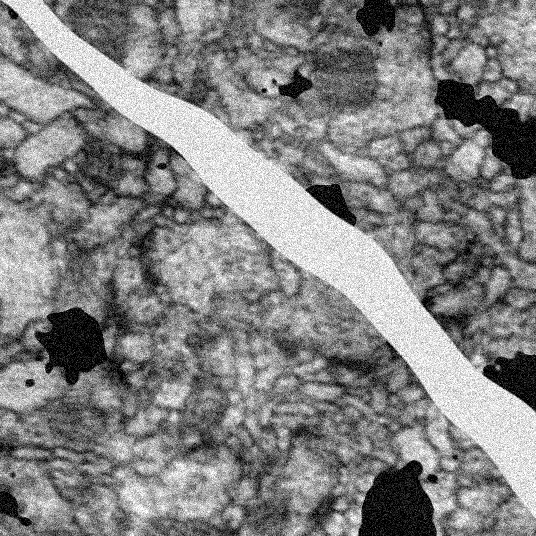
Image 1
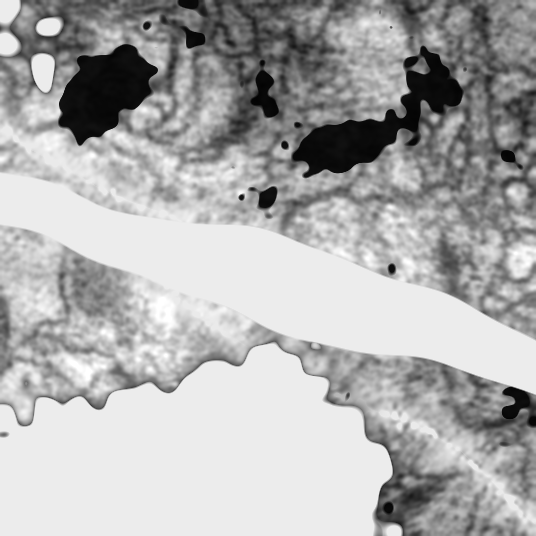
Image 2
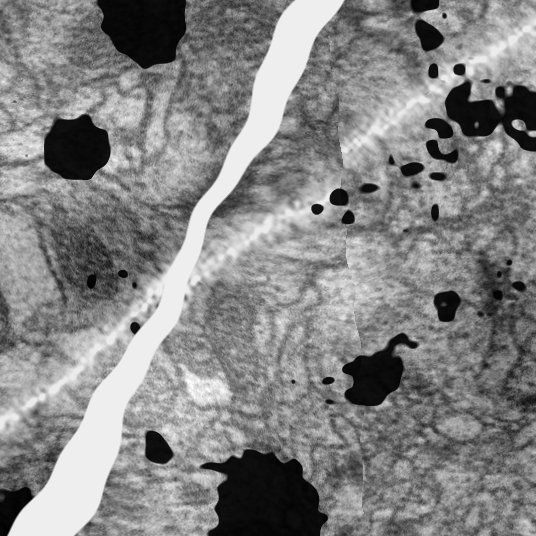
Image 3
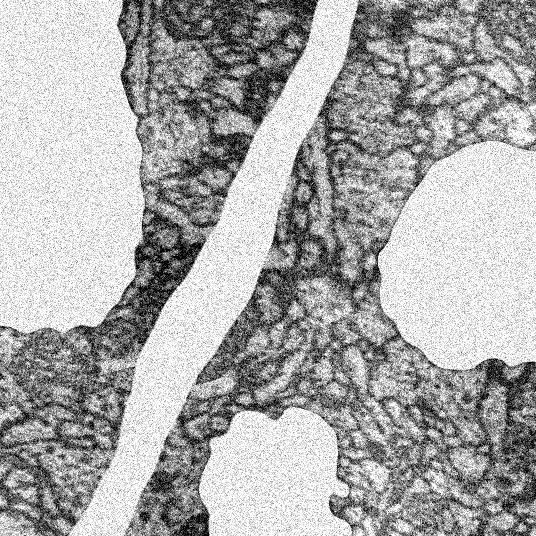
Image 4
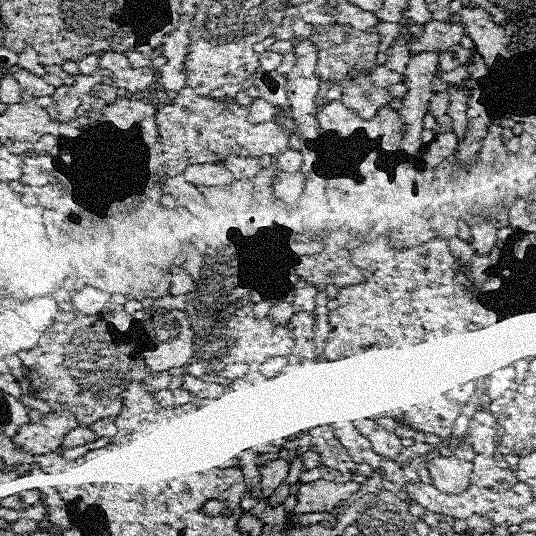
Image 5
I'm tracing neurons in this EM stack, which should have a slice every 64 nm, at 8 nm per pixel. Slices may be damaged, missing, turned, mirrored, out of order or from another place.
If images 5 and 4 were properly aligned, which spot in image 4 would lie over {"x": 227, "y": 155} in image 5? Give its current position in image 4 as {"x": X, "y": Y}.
{"x": 198, "y": 165}

